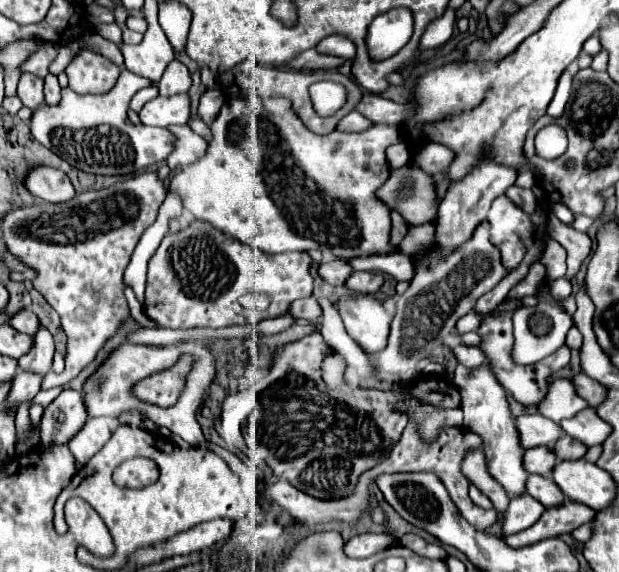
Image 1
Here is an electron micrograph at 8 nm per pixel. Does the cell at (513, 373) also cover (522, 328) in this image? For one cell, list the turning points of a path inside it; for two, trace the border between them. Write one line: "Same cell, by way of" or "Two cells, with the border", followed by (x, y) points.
Two cells, with the border (512, 315), (514, 344), (511, 356), (517, 364), (536, 364), (539, 360), (544, 360), (547, 356), (561, 348), (561, 346), (565, 345)

